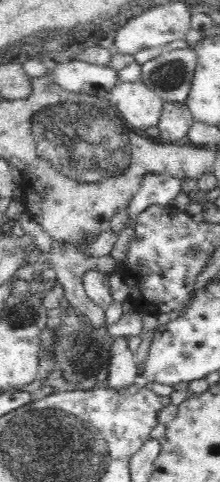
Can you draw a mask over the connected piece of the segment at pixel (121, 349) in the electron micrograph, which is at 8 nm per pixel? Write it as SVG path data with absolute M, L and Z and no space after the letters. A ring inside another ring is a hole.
M113 337L109 349L109 373L107 386L121 389L139 381L135 353L128 348L128 337Z

